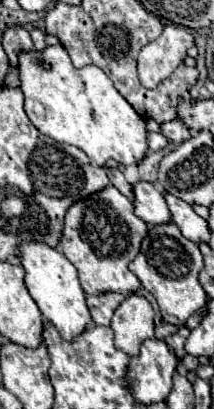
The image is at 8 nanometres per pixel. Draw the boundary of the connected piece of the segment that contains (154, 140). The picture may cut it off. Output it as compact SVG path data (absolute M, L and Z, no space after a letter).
M148 133L148 147L152 151L160 151L168 147L168 139L162 133Z

